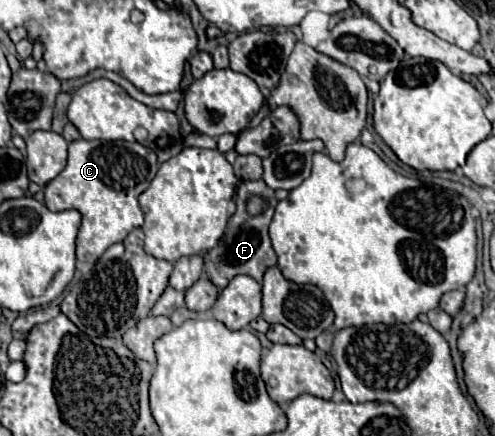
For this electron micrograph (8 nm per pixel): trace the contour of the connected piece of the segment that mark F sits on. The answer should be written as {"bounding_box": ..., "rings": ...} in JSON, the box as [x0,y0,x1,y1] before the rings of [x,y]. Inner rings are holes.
{"bounding_box":[205,181,277,287],"rings":[[[245,181],[247,185],[241,185],[239,187],[239,193],[237,193],[237,211],[235,215],[229,219],[227,223],[227,229],[221,237],[221,241],[205,255],[205,273],[209,277],[211,283],[215,283],[217,287],[225,287],[233,277],[237,275],[249,275],[253,277],[257,283],[263,281],[263,275],[269,267],[275,267],[277,265],[277,255],[271,247],[271,241],[269,241],[269,235],[267,235],[267,227],[271,223],[271,217],[273,217],[273,207],[277,205],[277,199],[275,199],[275,191],[271,191],[265,183],[261,181]],[[251,193],[257,193],[257,195],[263,195],[267,201],[269,201],[269,209],[259,215],[259,217],[249,217],[247,211],[245,211],[245,199],[247,195]]]}

